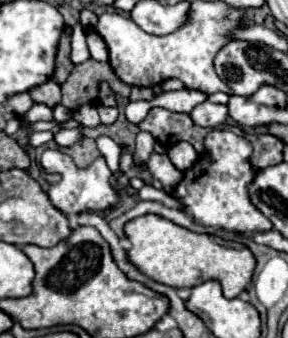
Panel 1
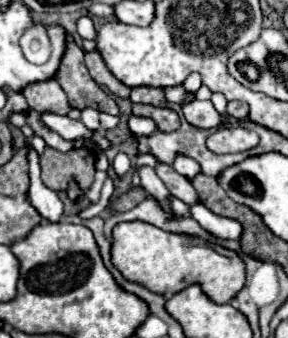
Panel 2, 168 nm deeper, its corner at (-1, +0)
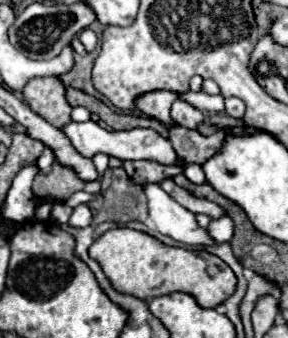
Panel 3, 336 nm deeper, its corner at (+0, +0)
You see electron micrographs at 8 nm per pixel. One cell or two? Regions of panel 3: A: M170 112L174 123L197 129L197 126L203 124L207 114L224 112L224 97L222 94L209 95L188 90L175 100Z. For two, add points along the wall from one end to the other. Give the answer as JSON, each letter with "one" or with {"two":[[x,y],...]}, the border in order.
{"A":{"two":[[179,98],[189,101],[206,114]]}}

